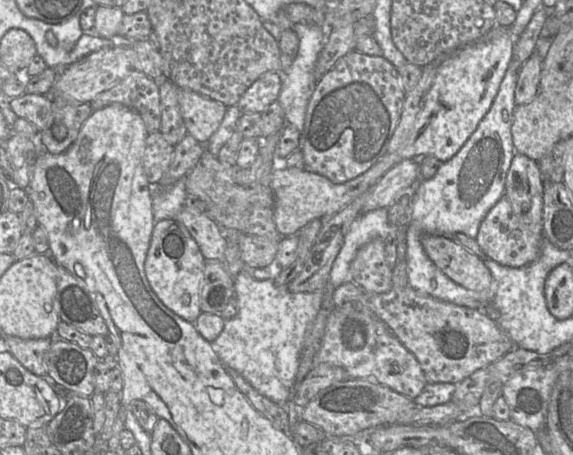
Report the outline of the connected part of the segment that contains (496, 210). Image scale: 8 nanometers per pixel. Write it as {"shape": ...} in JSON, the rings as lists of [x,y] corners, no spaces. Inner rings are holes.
{"shape":[[[504,194],[482,220],[475,240],[486,257],[503,266],[520,268],[539,257],[543,242],[542,223],[525,223],[513,213],[511,203]]]}

